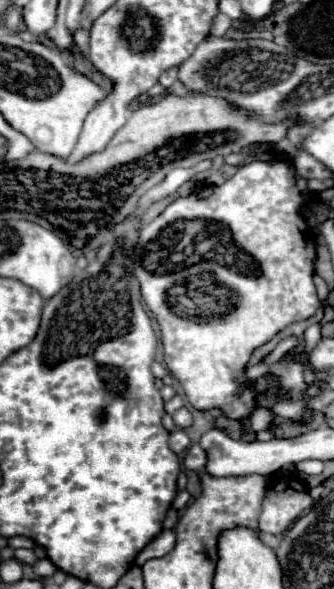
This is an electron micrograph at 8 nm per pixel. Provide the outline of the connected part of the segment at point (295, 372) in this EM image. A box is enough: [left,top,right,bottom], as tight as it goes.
[272,354,308,392]

